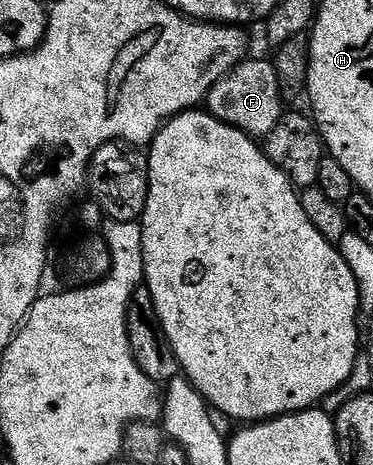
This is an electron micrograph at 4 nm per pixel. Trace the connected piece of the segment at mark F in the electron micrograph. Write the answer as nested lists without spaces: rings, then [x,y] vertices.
[[[242,60],[222,80],[215,82],[215,86],[211,86],[203,104],[212,116],[243,130],[251,137],[269,136],[283,115],[283,97],[273,60]]]

